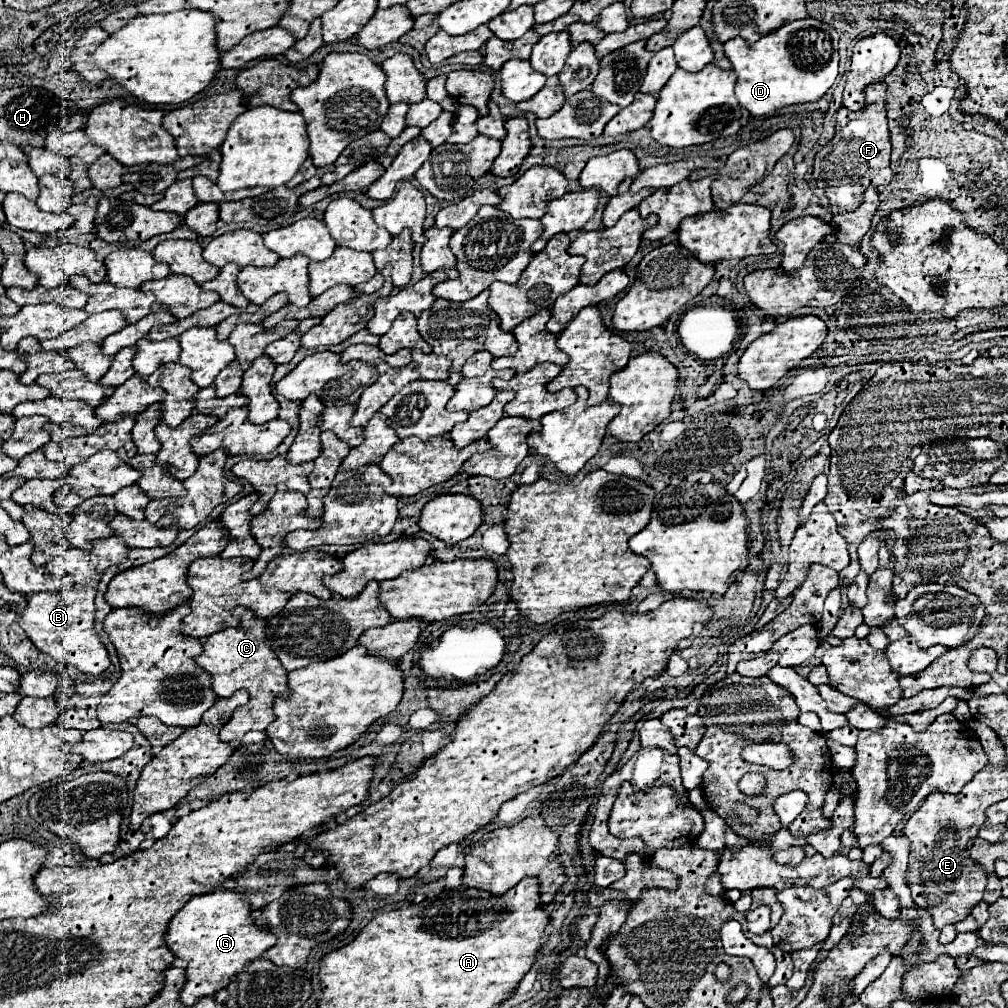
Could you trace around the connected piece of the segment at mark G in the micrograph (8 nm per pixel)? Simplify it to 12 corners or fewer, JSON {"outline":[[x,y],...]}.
{"outline":[[233,890],[191,898],[165,940],[185,1006],[277,942]]}

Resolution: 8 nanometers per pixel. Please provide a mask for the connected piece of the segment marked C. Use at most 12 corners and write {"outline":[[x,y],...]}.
{"outline":[[249,618],[205,640],[195,662],[213,692],[249,692],[241,718],[219,738],[233,746],[265,730],[273,704],[289,696],[287,670]]}

